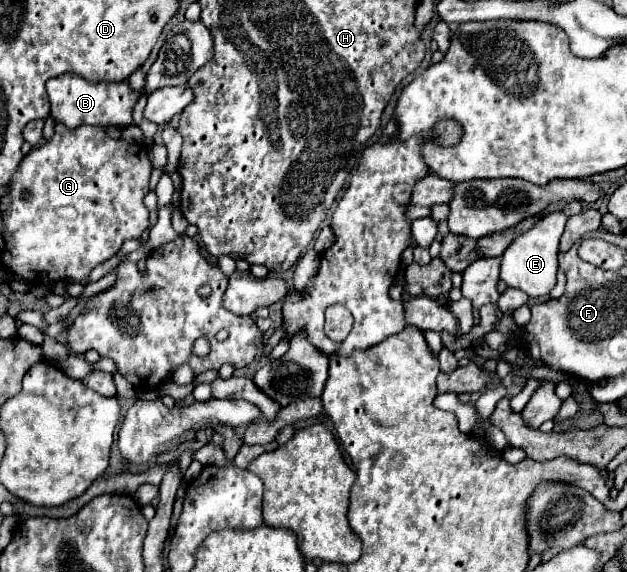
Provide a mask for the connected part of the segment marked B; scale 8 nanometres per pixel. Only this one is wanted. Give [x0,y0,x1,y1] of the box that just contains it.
[46,73,144,129]

